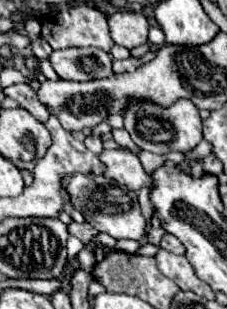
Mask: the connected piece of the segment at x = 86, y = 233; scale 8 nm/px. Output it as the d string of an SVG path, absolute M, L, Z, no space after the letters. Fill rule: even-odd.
M71 222L67 228L69 228L69 234L73 234L75 238L79 238L81 242L89 242L89 240L93 240L93 236L97 234L97 230L91 228L87 222L85 222L85 224Z

